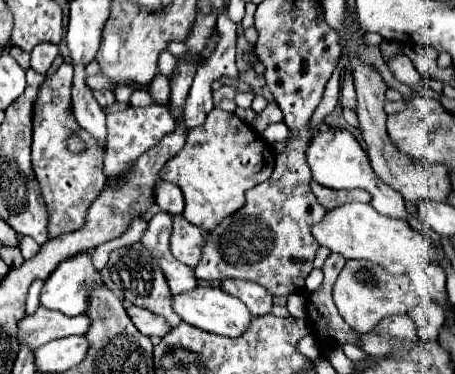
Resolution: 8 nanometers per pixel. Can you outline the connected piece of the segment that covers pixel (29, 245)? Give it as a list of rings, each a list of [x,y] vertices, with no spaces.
[[[23,237],[23,239],[21,239],[21,243],[19,243],[19,249],[21,249],[21,253],[23,253],[23,257],[25,257],[25,259],[31,259],[31,257],[35,257],[35,255],[37,255],[39,245],[37,245],[31,237]]]

